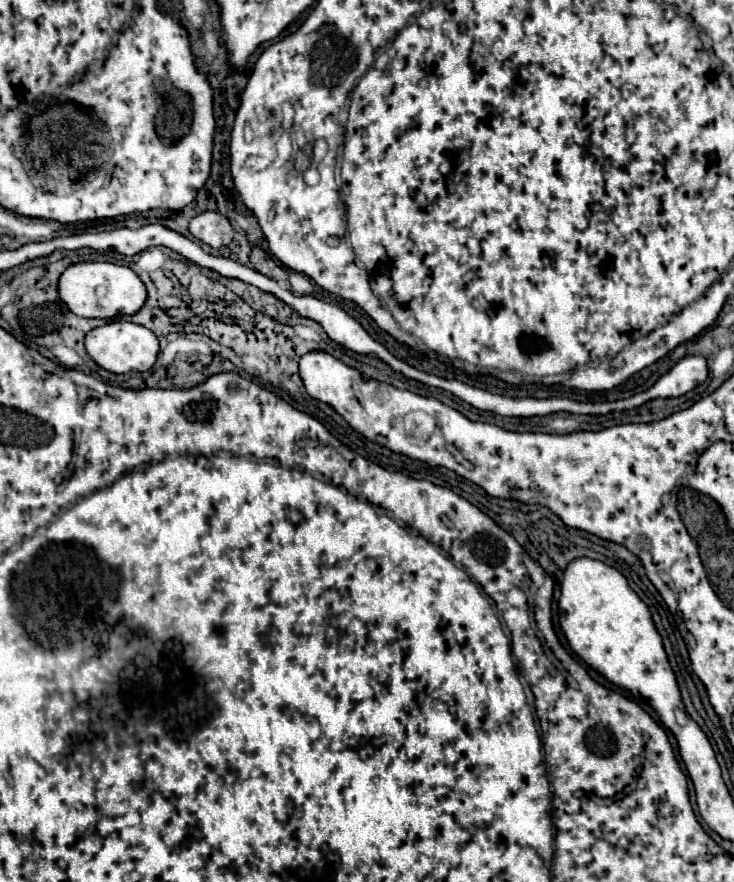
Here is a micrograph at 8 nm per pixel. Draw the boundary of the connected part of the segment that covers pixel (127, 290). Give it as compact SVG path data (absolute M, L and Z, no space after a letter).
M78 262L70 264L58 280L60 300L84 318L114 318L118 314L134 314L144 306L146 288L142 280L128 268L110 262Z

